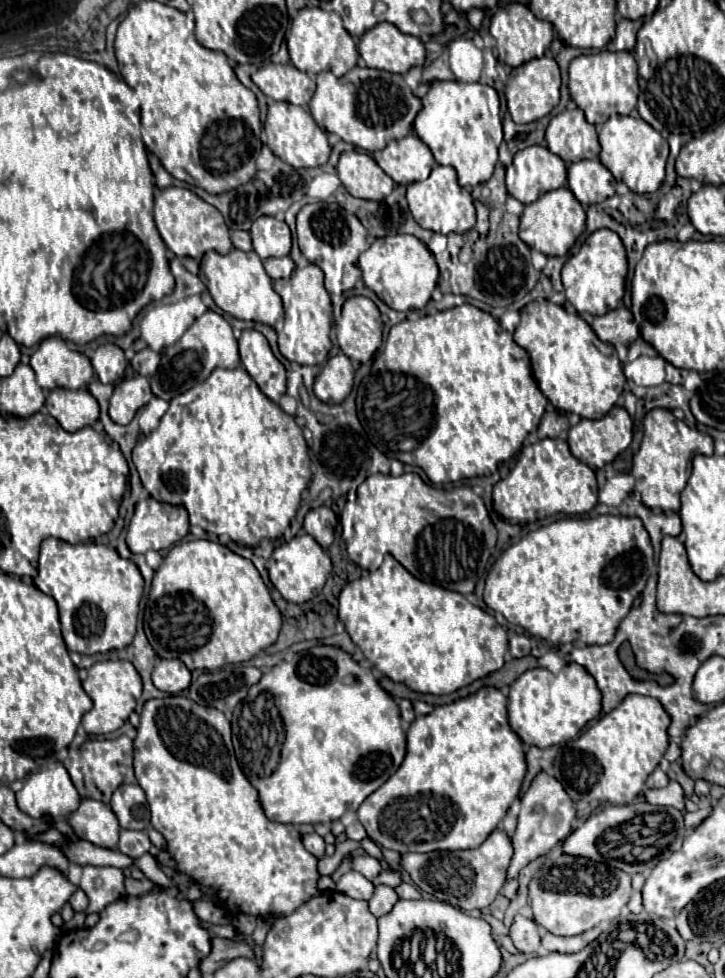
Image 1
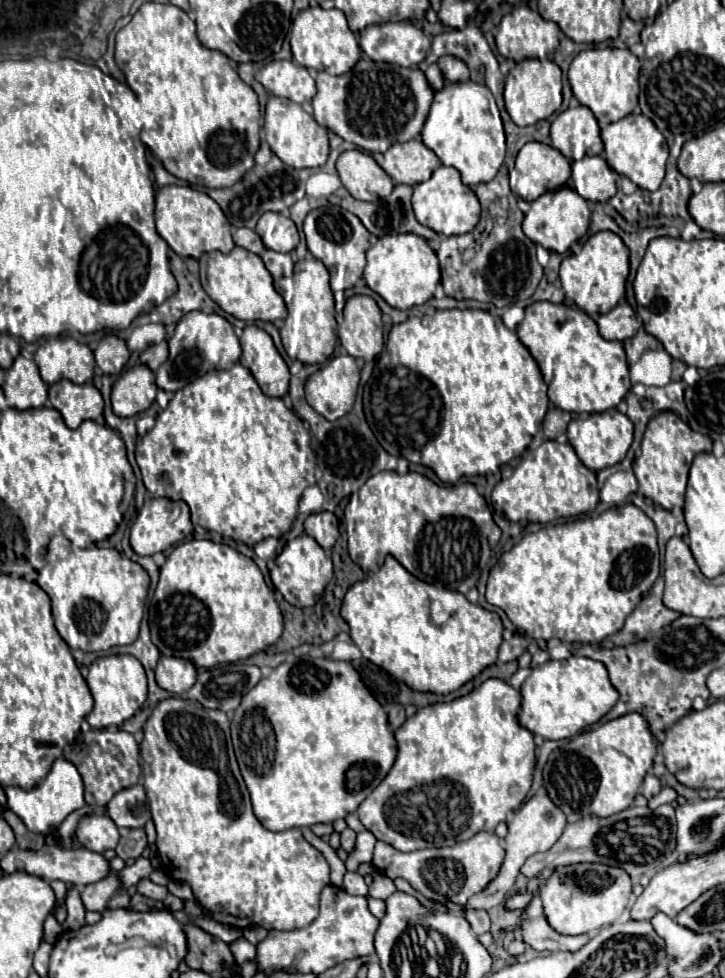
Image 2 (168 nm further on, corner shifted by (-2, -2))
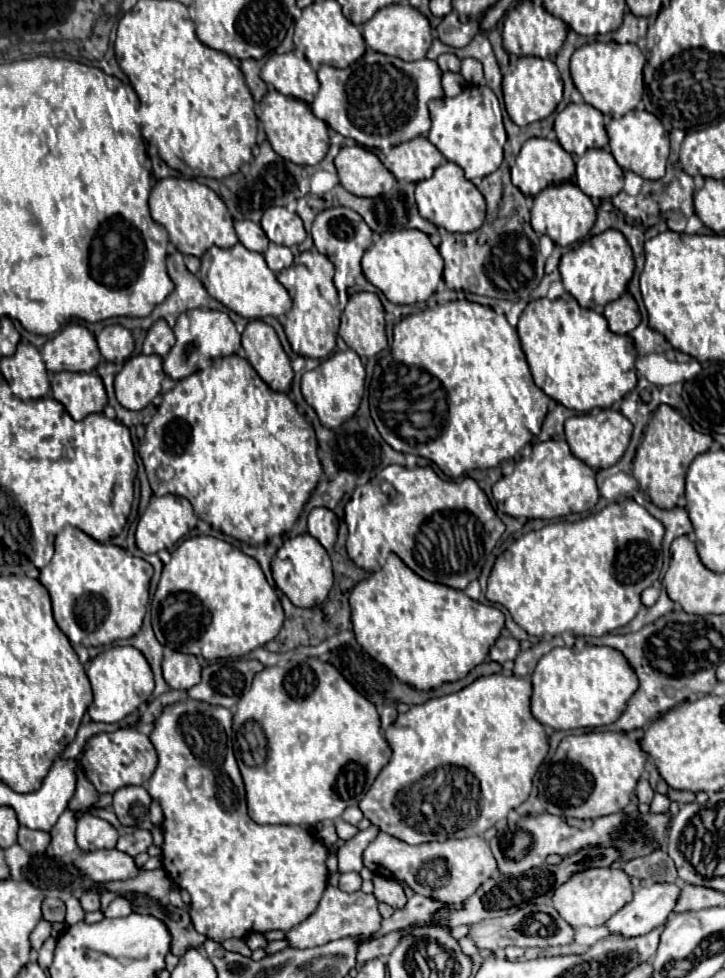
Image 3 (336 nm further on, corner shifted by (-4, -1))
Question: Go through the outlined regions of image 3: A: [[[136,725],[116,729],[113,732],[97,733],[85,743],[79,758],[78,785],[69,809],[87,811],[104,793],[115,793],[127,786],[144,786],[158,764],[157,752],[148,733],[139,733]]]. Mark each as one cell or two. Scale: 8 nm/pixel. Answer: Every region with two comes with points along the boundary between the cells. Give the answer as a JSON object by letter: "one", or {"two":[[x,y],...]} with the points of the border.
{"A":{"two":[[79,766],[83,776],[100,795]]}}

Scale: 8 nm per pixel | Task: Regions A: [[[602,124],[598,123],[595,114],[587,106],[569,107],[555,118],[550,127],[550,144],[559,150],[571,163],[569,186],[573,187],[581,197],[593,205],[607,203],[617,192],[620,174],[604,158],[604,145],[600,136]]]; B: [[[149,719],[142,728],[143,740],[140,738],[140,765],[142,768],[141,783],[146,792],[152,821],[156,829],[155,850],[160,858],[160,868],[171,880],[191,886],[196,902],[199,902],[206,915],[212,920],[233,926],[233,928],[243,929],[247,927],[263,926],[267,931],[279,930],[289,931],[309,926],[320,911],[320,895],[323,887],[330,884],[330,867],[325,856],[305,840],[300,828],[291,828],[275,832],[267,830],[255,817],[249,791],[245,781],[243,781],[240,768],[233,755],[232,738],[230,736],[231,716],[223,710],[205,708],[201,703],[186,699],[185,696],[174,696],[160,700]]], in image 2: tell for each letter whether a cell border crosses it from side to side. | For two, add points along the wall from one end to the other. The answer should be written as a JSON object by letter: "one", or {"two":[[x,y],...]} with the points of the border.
{"A":{"two":[[603,155],[585,155],[571,163]]},"B":"one"}

